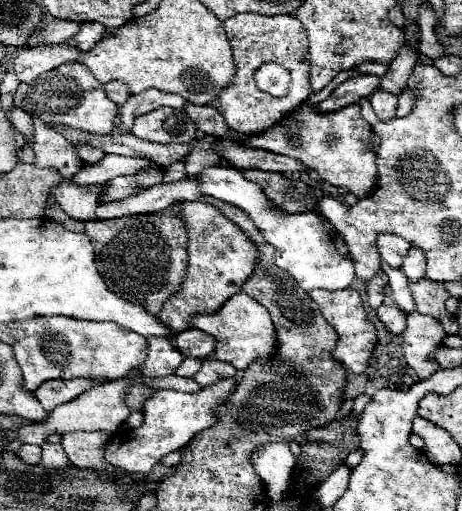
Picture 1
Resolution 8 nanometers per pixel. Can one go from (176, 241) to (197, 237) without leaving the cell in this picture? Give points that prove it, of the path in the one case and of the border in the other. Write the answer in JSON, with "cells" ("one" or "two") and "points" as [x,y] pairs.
{"cells":"two","points":[[157,316],[164,302],[178,292],[187,272],[187,234],[184,221],[178,214],[179,203]]}

